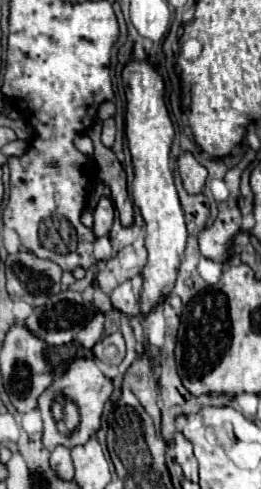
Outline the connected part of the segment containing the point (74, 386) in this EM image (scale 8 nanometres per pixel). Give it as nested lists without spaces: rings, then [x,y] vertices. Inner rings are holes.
[[[75,359],[71,363],[71,367],[67,369],[67,373],[59,379],[55,379],[45,391],[43,395],[39,397],[39,411],[41,411],[41,417],[43,417],[43,423],[45,423],[45,431],[43,431],[43,445],[53,451],[57,445],[65,445],[65,447],[75,447],[75,445],[83,445],[87,443],[87,439],[91,435],[95,435],[101,427],[101,413],[103,413],[103,407],[105,403],[109,401],[109,397],[113,395],[113,383],[109,377],[105,377],[101,373],[101,369],[95,365],[95,361],[91,359]],[[57,395],[63,395],[67,399],[71,399],[73,403],[77,403],[79,407],[79,415],[81,415],[81,423],[75,431],[71,431],[71,435],[59,435],[59,429],[57,429],[57,423],[51,415],[51,403]]]

